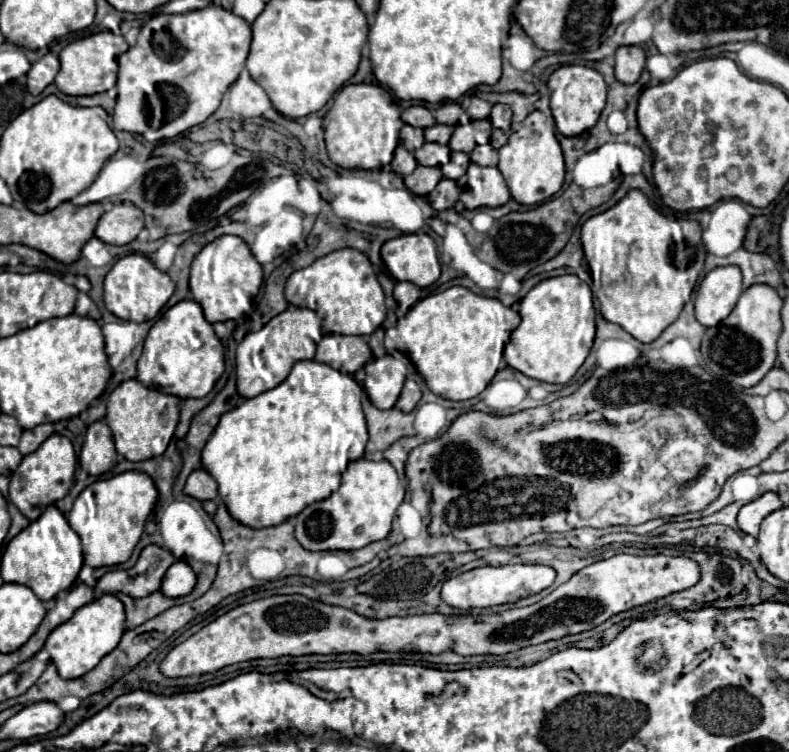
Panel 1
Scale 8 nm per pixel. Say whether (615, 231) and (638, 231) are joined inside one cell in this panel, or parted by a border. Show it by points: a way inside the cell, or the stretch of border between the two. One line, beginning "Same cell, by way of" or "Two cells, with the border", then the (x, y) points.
Same cell, by way of (627, 233)

